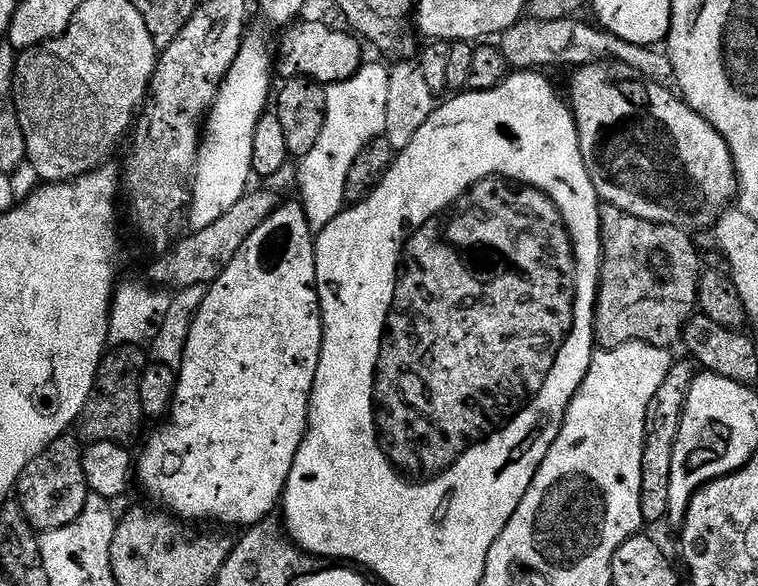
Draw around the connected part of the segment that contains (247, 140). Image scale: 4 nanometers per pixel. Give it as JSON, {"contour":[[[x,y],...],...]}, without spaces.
{"contour":[[[245,35],[238,58],[234,58],[234,66],[230,66],[202,129],[196,171],[190,185],[190,203],[186,209],[186,224],[192,230],[210,226],[210,222],[222,218],[222,214],[249,191],[248,179],[254,176],[254,130],[274,92],[274,56],[258,37],[252,35]]]}

